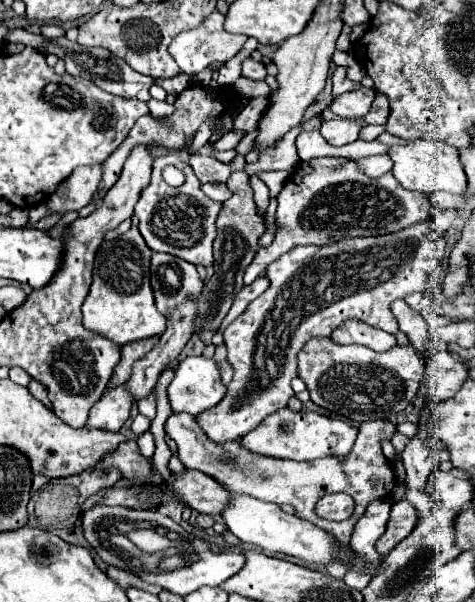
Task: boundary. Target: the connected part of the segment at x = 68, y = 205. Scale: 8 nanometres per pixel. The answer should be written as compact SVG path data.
M104 164L76 168L70 178L66 178L66 182L62 182L58 190L46 200L48 208L52 212L68 212L86 206L98 190L98 184L102 180L102 168Z

